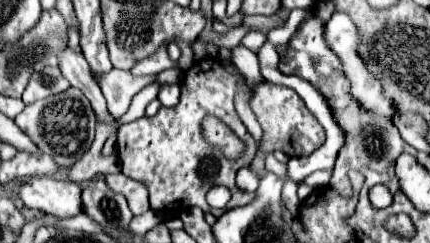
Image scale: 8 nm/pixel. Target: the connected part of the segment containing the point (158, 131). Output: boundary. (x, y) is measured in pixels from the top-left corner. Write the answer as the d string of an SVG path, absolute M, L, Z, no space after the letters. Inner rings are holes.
M215 58L199 60L191 66L191 70L185 72L185 80L181 84L181 100L173 108L161 108L153 118L139 118L131 124L121 126L119 138L117 138L117 152L123 164L123 174L143 182L149 190L149 202L151 210L161 212L169 208L191 208L199 206L203 212L211 212L213 216L221 216L227 208L217 210L211 208L205 202L205 194L211 186L227 186L231 190L229 206L237 208L247 204L253 194L241 192L235 186L235 174L239 168L249 166L257 152L257 142L249 134L249 130L239 120L233 98L235 98L235 84L239 82L239 76L225 72L223 64ZM213 114L219 120L223 120L243 142L247 142L247 152L231 162L221 152L213 152L213 148L203 140L201 134L201 120L203 116Z

